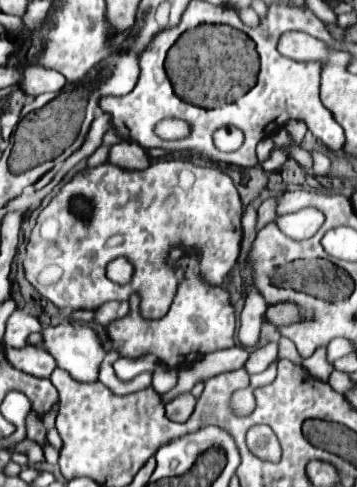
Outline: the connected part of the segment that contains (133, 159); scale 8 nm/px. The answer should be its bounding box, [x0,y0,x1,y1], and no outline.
[108,140,150,170]

